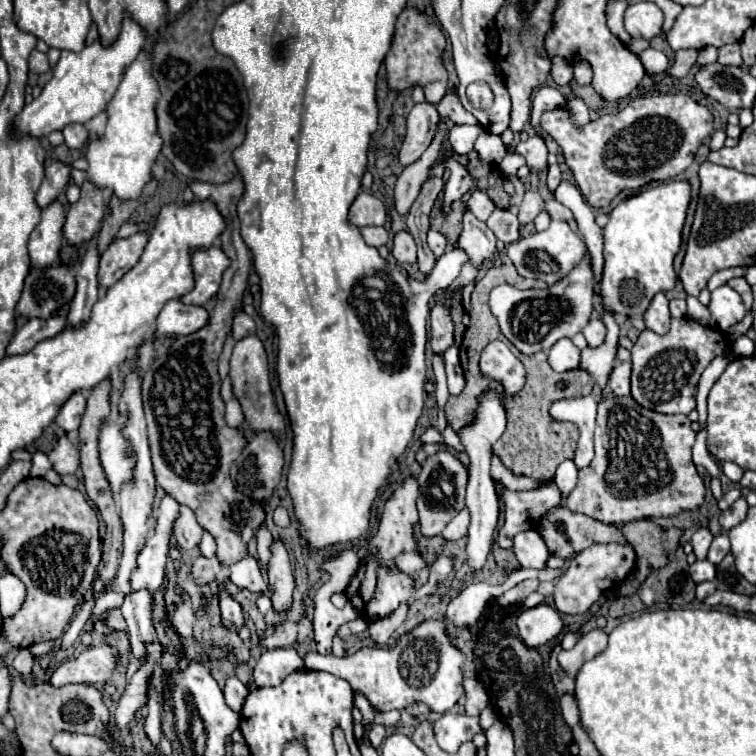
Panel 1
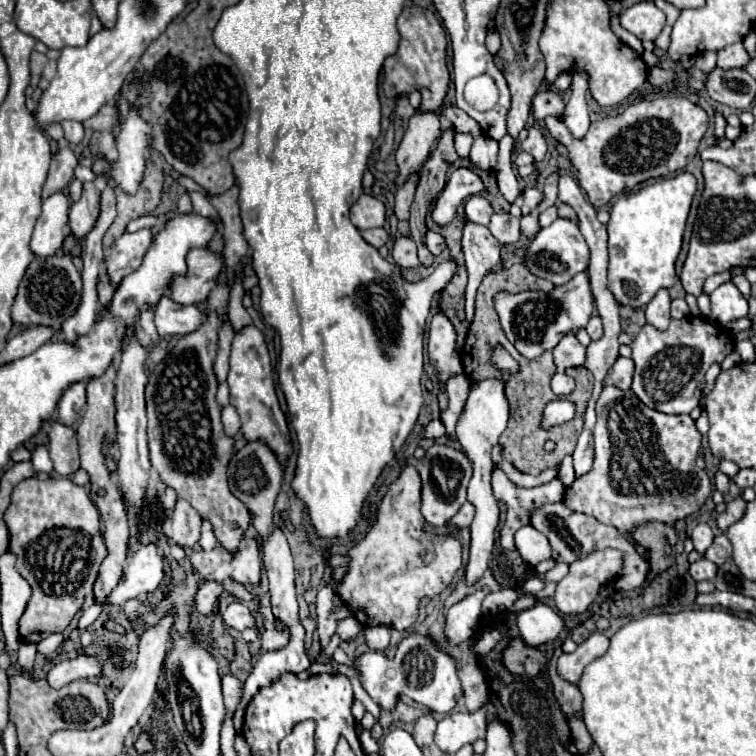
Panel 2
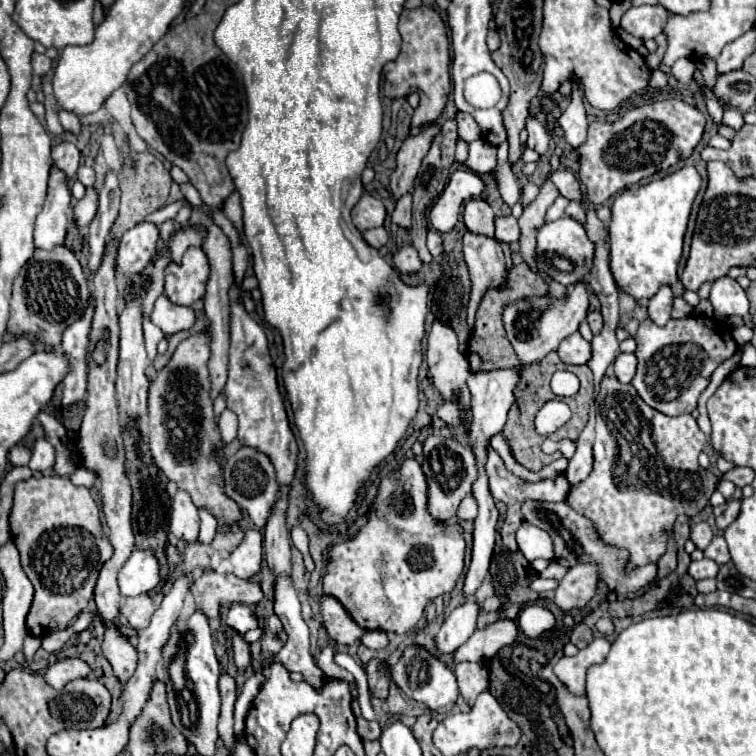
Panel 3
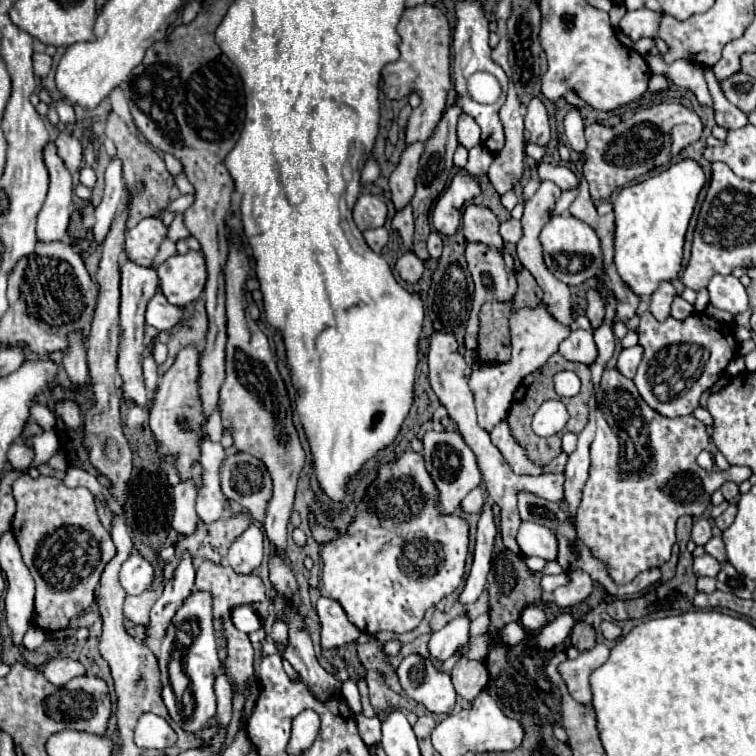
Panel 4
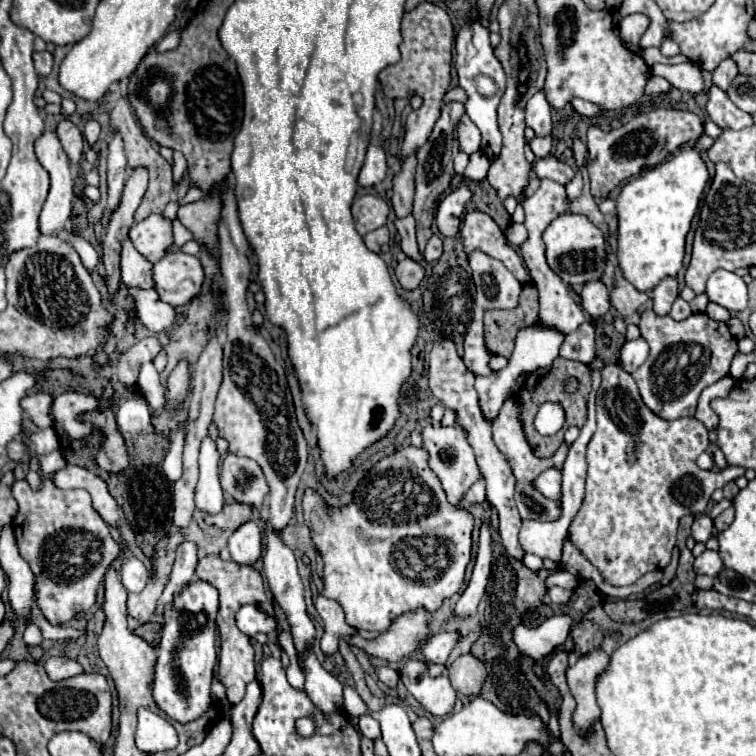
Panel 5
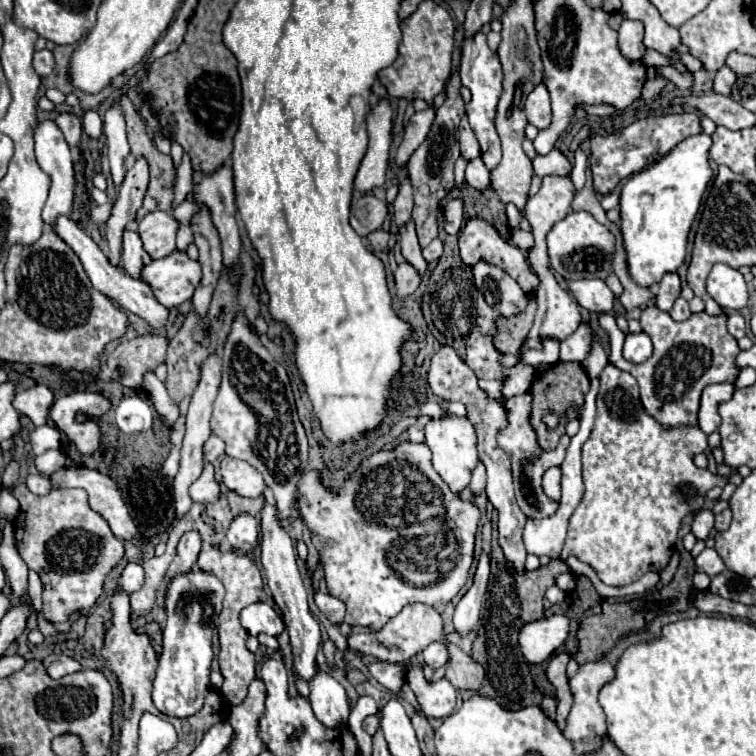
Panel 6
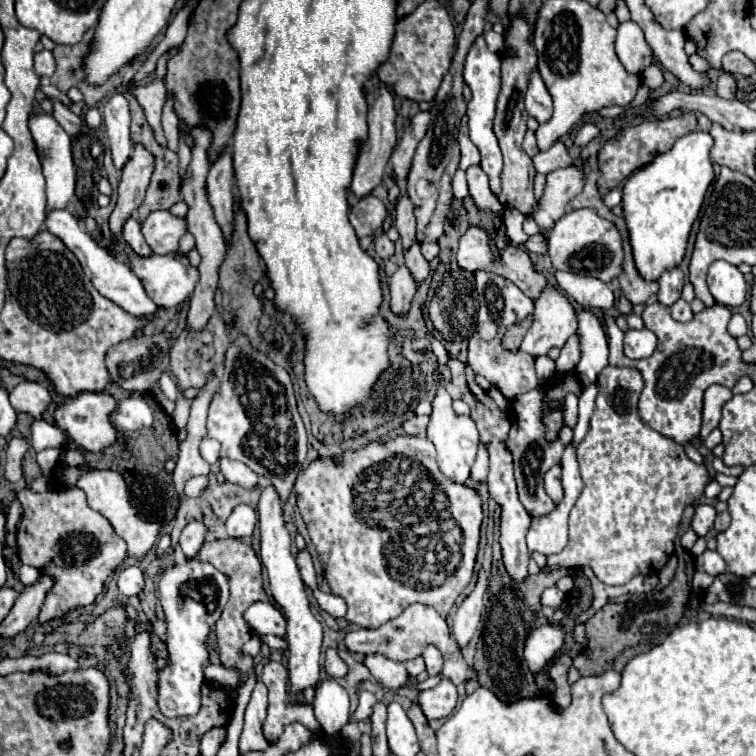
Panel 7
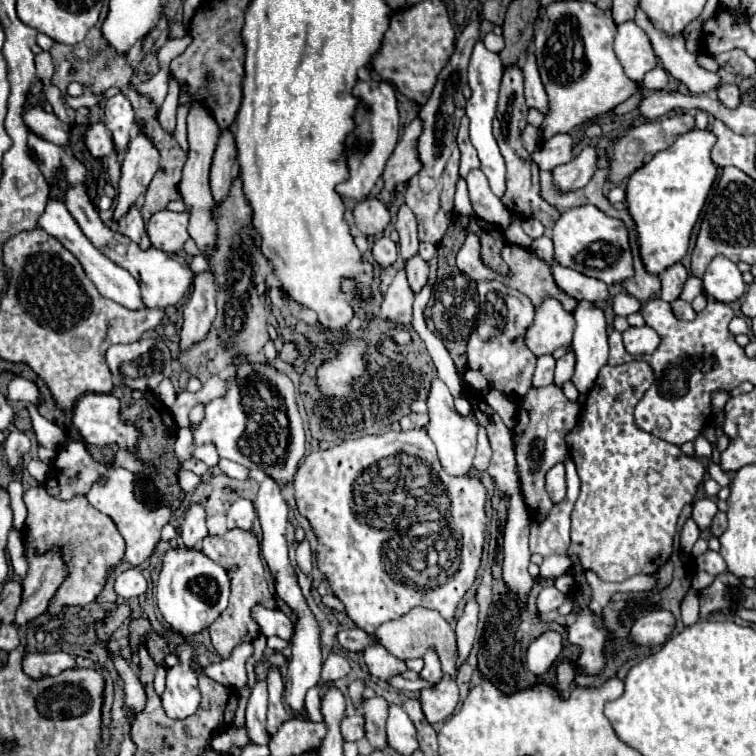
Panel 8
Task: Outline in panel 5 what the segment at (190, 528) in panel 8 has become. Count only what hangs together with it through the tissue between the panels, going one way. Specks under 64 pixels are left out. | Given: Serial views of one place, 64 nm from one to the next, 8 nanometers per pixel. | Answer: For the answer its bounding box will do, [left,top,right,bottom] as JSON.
[156,540,198,614]

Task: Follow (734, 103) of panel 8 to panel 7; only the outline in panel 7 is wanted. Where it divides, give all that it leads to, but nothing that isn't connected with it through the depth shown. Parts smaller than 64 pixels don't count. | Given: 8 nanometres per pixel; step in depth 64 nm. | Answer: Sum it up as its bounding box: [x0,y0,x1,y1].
[716,74,736,100]

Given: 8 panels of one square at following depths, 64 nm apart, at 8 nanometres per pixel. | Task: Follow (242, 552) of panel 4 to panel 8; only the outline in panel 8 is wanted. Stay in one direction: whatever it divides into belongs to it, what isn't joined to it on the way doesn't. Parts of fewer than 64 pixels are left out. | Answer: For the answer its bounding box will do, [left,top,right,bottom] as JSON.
[228,498,256,530]

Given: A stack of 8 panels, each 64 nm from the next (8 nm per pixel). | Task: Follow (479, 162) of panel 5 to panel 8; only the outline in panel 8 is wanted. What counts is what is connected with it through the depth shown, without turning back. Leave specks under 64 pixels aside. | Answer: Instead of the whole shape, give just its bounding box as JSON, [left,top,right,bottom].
[468,170,512,230]

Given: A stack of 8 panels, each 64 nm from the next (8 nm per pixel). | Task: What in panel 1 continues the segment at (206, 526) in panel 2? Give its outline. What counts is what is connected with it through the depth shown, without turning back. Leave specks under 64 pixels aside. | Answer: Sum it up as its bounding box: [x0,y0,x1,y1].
[200,530,216,556]

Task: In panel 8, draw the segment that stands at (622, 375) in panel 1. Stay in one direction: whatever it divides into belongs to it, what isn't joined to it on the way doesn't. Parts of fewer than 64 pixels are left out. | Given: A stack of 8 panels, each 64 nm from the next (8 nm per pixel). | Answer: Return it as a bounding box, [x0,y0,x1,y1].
[624,326,660,354]

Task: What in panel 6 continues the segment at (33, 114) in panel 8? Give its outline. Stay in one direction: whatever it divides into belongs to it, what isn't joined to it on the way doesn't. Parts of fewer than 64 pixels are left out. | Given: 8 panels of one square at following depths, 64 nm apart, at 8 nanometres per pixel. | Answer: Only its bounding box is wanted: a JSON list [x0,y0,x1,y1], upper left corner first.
[34,120,74,224]

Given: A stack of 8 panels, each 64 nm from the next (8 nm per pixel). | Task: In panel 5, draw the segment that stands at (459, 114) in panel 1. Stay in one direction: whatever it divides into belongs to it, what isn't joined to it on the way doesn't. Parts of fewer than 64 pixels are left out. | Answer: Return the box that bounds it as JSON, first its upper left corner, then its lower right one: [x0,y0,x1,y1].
[458,114,480,156]

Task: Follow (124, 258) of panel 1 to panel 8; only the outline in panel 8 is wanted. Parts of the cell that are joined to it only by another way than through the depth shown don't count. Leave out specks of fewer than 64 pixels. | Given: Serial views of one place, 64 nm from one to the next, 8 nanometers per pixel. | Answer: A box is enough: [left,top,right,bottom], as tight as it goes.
[148,210,190,254]

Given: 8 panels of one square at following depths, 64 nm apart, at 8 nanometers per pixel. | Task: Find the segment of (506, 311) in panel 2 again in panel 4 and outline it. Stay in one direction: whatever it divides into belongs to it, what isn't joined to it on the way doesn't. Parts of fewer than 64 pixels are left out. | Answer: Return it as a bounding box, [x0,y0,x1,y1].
[470,306,570,432]

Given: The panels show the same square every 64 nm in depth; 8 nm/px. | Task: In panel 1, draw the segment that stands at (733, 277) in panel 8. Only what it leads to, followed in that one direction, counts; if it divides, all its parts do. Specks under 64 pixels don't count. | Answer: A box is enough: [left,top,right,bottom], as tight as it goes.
[710,284,746,332]

